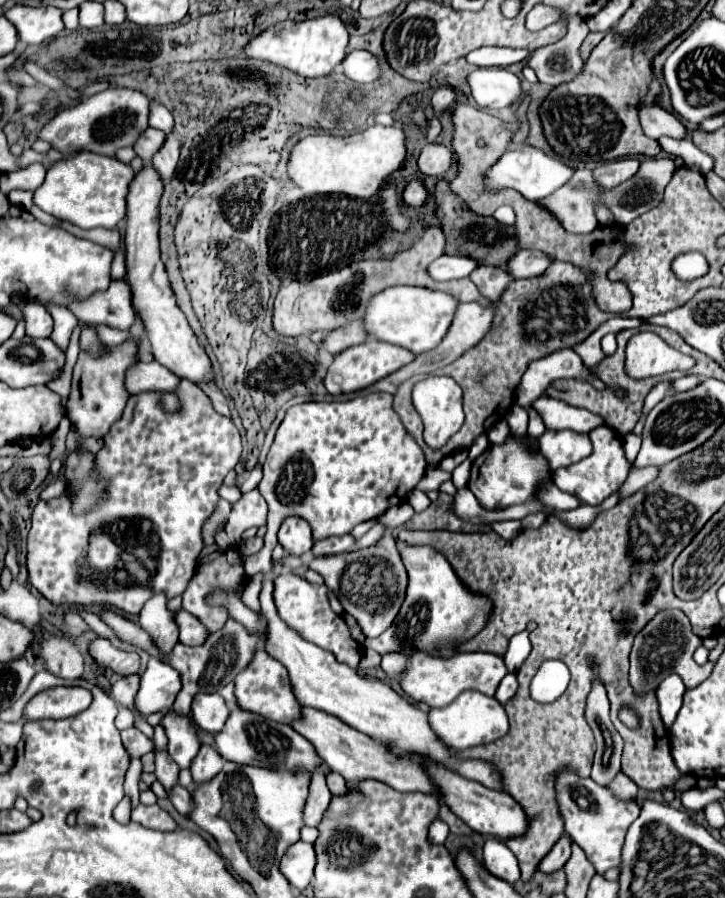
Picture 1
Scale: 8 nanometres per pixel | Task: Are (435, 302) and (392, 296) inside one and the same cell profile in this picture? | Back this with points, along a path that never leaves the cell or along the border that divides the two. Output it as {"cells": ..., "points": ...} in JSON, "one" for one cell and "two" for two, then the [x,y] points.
{"cells":"one","points":[[414,294]]}

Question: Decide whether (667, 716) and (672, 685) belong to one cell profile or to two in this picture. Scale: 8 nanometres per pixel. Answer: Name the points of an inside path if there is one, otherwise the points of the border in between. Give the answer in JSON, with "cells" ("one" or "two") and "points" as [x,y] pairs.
{"cells":"one","points":[[666,701]]}

